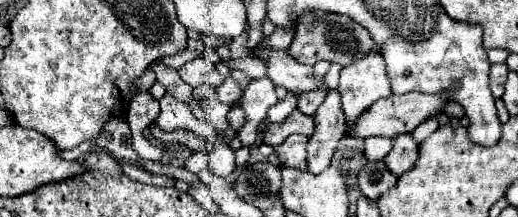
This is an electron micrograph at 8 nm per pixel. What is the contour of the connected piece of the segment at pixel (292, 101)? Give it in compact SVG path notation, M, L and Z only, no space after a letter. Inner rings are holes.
M288 94L284 100L278 100L266 116L266 122L282 122L292 110L296 110L296 98L292 94Z

